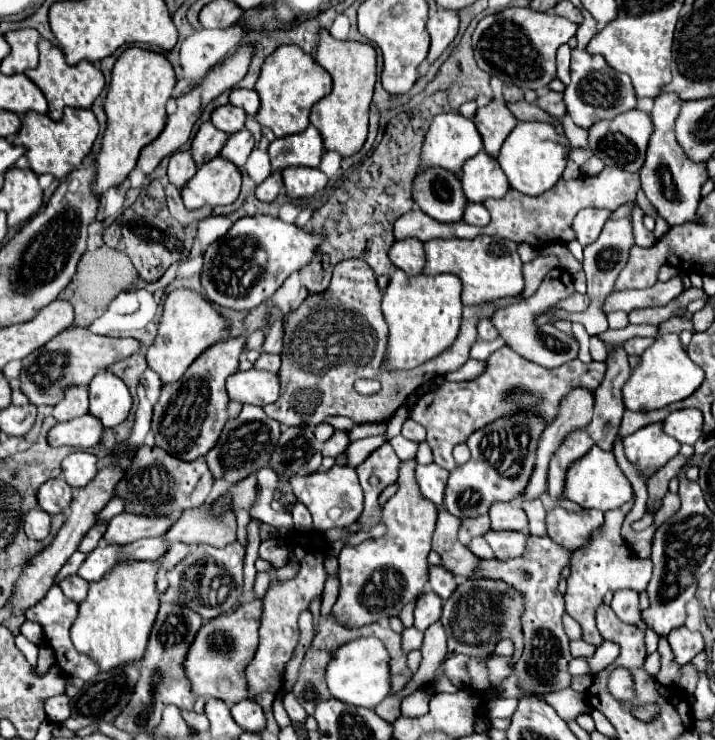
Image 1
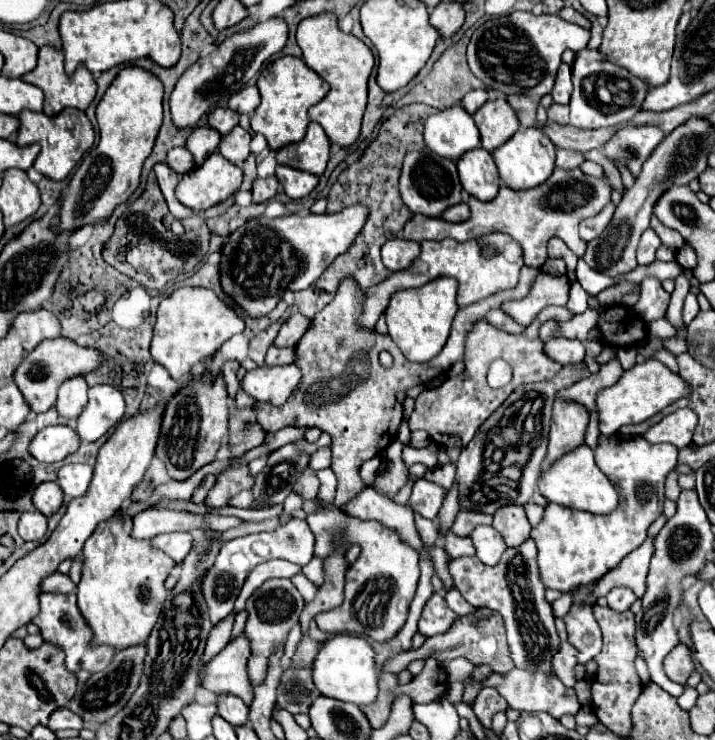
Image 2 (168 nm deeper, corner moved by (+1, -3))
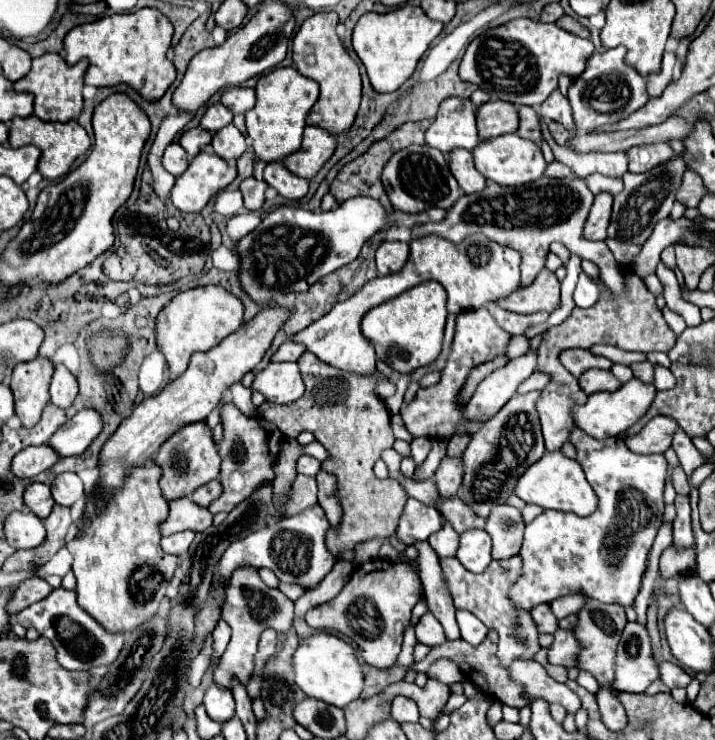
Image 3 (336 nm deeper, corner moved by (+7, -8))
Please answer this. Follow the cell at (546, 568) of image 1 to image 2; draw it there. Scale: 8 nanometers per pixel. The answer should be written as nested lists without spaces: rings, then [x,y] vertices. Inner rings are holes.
[[[526,540],[518,548],[508,548],[496,566],[486,566],[476,556],[454,558],[450,560],[450,574],[460,594],[472,606],[494,610],[504,618],[510,658],[518,668],[554,674],[552,656],[558,652],[560,638],[554,628],[552,606],[544,600],[544,588],[542,582],[538,582],[536,554],[534,540]]]

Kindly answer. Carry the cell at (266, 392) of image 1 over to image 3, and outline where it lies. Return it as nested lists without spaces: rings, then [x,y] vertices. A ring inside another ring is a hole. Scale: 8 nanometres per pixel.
[[[270,363],[254,375],[252,391],[260,391],[268,403],[286,405],[302,397],[304,383],[296,363]]]

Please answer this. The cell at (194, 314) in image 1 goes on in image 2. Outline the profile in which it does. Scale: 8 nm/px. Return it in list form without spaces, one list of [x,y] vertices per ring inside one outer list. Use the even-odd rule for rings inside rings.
[[[184,286],[174,290],[160,302],[150,354],[158,364],[162,364],[170,372],[174,380],[180,380],[204,358],[214,354],[226,340],[230,340],[234,334],[242,330],[244,320],[228,304],[224,304],[212,290]]]

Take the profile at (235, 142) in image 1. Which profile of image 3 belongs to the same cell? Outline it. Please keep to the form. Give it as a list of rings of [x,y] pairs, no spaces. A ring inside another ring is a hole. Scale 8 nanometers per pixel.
[[[228,125],[214,133],[210,145],[212,151],[220,155],[224,161],[236,161],[246,151],[246,139],[234,125]]]

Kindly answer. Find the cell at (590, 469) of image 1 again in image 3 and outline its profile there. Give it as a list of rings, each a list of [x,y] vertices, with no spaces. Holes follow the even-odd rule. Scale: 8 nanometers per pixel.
[[[560,451],[544,453],[540,461],[530,465],[530,469],[524,471],[524,477],[516,483],[516,495],[524,499],[526,503],[540,505],[544,509],[558,509],[558,511],[572,511],[580,517],[586,517],[596,511],[596,493],[588,485],[588,479],[584,477],[584,471],[580,469],[580,463],[576,459],[566,457]]]

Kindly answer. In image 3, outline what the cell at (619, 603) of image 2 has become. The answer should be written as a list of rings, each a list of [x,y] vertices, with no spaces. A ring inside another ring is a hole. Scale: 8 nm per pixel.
[[[574,429],[570,435],[570,441],[578,449],[576,461],[582,465],[586,479],[590,481],[590,485],[594,487],[600,499],[598,509],[588,517],[578,517],[574,513],[562,513],[562,511],[548,509],[540,513],[532,523],[526,525],[524,543],[520,549],[524,567],[522,567],[520,579],[510,589],[510,599],[516,603],[516,607],[532,609],[534,605],[550,603],[570,593],[584,593],[602,603],[618,603],[622,607],[628,607],[632,605],[640,589],[640,581],[646,569],[646,557],[662,525],[662,511],[664,511],[662,493],[664,493],[668,463],[664,455],[632,453],[626,447],[622,437],[608,437],[608,439],[598,441],[586,435],[582,429]]]

